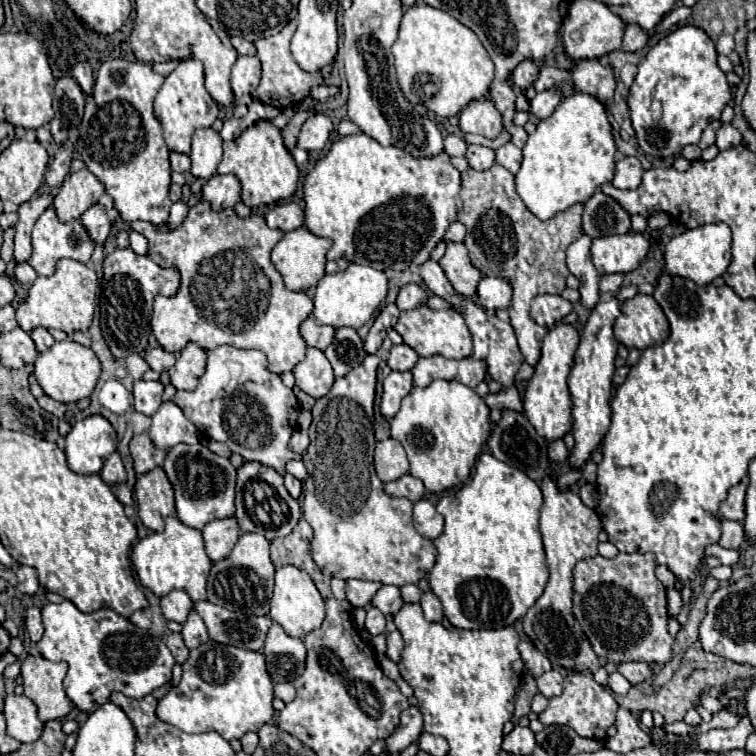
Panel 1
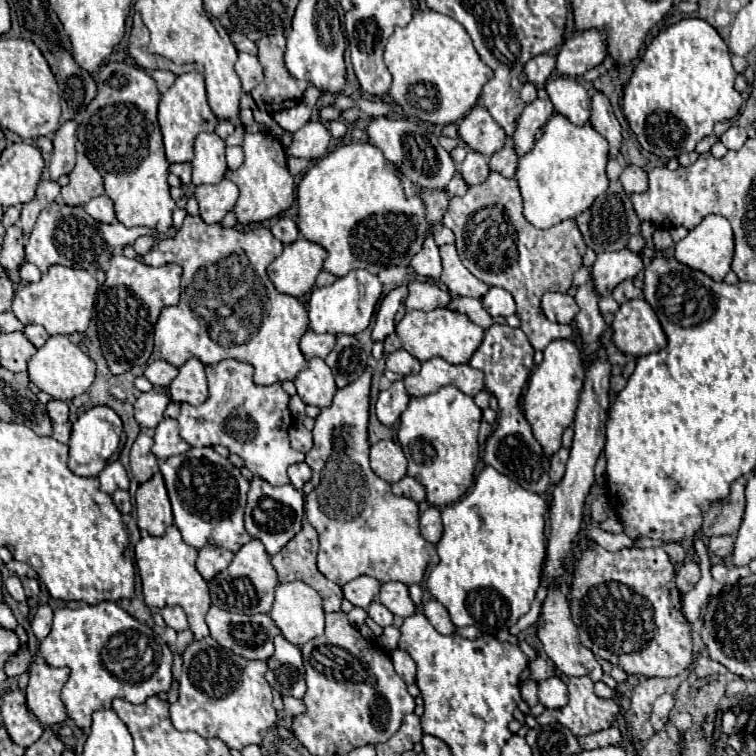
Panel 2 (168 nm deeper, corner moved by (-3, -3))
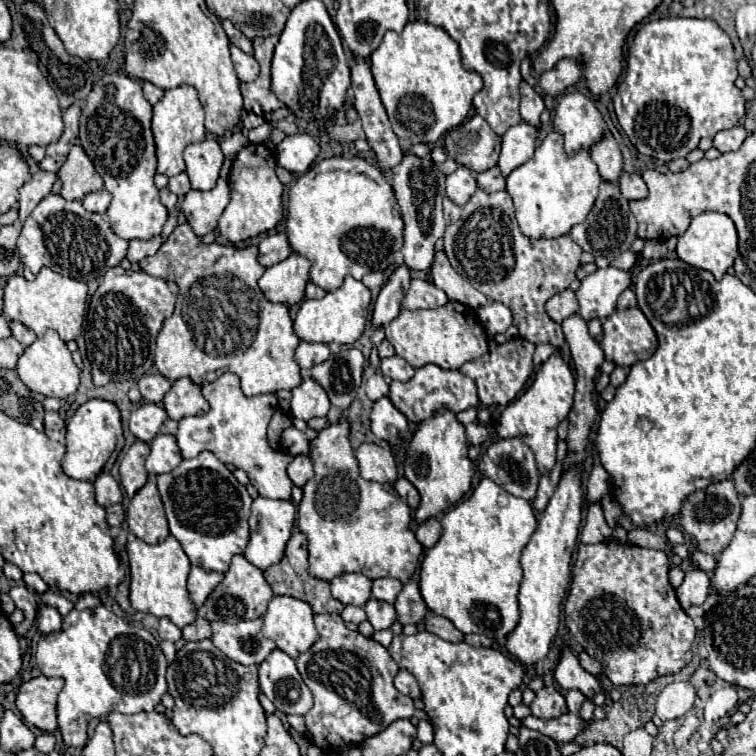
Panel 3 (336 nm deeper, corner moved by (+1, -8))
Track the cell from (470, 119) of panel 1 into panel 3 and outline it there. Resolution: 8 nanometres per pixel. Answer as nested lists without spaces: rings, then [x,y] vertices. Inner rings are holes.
[[[474,114],[470,120],[446,134],[444,150],[460,166],[484,172],[494,168],[498,162],[500,138],[482,116]]]

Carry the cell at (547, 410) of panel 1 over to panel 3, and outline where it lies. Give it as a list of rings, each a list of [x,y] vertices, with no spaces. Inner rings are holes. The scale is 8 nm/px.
[[[558,354],[550,356],[542,364],[542,368],[536,372],[536,376],[534,376],[532,384],[526,388],[526,392],[520,394],[514,402],[510,402],[502,410],[502,414],[494,426],[494,432],[498,438],[514,438],[514,436],[522,438],[534,452],[538,472],[546,474],[556,464],[558,436],[554,430],[568,416],[568,412],[572,408],[572,396],[574,396],[574,376],[572,376],[568,364]]]

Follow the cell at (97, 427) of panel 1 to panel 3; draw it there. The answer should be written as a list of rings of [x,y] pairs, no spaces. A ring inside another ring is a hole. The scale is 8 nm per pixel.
[[[100,398],[86,400],[68,420],[66,454],[62,458],[62,470],[74,480],[94,482],[116,448],[116,428],[122,428],[122,422],[120,422],[120,410],[114,402]]]

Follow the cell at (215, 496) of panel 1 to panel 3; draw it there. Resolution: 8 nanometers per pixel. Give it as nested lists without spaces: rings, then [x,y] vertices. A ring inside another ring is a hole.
[[[202,452],[200,456],[192,460],[182,460],[178,468],[174,468],[168,474],[158,476],[158,492],[164,502],[164,510],[168,516],[170,524],[170,534],[182,544],[188,560],[192,566],[200,566],[206,570],[216,570],[216,572],[226,572],[230,566],[230,560],[234,554],[244,554],[244,548],[250,540],[250,526],[248,526],[248,516],[250,516],[250,504],[252,498],[248,490],[234,478],[234,474],[222,464],[214,454]]]

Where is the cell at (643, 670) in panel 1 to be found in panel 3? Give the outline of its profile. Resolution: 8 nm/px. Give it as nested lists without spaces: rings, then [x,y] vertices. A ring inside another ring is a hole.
[[[580,652],[580,654],[578,654],[578,660],[580,660],[580,666],[582,666],[584,670],[588,670],[590,674],[594,674],[594,676],[598,676],[598,674],[602,672],[600,664],[598,664],[594,658],[590,658],[586,652]]]

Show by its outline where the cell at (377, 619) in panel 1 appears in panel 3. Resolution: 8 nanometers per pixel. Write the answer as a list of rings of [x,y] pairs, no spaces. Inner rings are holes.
[[[370,598],[364,606],[366,614],[368,614],[368,620],[370,624],[374,626],[374,630],[384,630],[384,628],[390,628],[396,620],[396,610],[392,604],[386,604],[382,600],[374,600]]]

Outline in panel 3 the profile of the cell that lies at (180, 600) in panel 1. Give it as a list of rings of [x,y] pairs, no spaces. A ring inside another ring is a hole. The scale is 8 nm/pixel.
[[[160,618],[160,624],[158,624],[158,636],[160,636],[162,640],[176,642],[176,640],[182,638],[182,632],[180,632],[180,628],[178,628],[172,620],[168,620],[168,618]]]

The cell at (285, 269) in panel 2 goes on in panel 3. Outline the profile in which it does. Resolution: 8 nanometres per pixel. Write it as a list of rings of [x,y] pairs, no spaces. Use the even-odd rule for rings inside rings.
[[[292,254],[280,264],[268,268],[258,280],[258,286],[270,302],[292,306],[304,298],[308,270],[310,262],[300,254]]]

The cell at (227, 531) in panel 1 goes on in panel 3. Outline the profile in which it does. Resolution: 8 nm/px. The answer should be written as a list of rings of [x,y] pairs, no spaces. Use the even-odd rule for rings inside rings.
[[[194,566],[190,570],[190,576],[188,576],[188,594],[190,594],[190,600],[194,602],[196,608],[200,608],[206,602],[206,598],[222,582],[222,578],[224,578],[222,574],[208,572],[208,570],[202,570],[198,566]]]

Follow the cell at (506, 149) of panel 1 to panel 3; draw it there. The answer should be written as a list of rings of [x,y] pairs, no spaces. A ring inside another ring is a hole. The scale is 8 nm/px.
[[[494,166],[494,168],[486,170],[486,172],[476,174],[476,182],[478,182],[478,188],[482,188],[484,192],[498,192],[498,190],[506,188],[506,180],[500,174],[498,166]]]

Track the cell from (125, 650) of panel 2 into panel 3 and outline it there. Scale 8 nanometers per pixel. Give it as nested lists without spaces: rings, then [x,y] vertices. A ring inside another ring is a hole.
[[[106,606],[88,608],[88,610],[76,610],[76,608],[70,610],[70,614],[64,616],[64,624],[62,624],[62,628],[60,628],[58,632],[52,632],[52,634],[46,634],[46,636],[40,638],[38,648],[36,648],[36,664],[38,664],[40,672],[42,672],[46,678],[56,678],[56,676],[60,676],[60,678],[66,680],[62,692],[58,694],[58,728],[60,728],[60,734],[62,734],[64,744],[66,744],[66,746],[72,746],[72,748],[84,748],[84,746],[86,746],[86,742],[88,742],[86,730],[88,730],[90,720],[108,716],[110,712],[122,712],[122,714],[136,714],[136,712],[142,712],[142,710],[150,712],[150,710],[154,710],[154,706],[156,706],[156,704],[162,700],[162,696],[166,694],[166,668],[168,668],[168,662],[166,662],[166,658],[164,658],[164,654],[162,654],[162,650],[160,650],[160,646],[158,646],[158,640],[156,640],[148,630],[130,626],[124,618],[118,618],[118,616],[116,616],[110,608],[106,608]]]

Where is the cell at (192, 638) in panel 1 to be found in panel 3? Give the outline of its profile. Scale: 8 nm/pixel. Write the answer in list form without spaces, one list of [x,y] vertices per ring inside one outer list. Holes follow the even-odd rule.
[[[168,536],[162,544],[146,544],[138,538],[130,540],[126,544],[128,560],[130,560],[130,604],[138,612],[154,614],[156,618],[170,618],[178,628],[184,628],[186,624],[192,624],[196,620],[196,606],[192,604],[188,590],[186,590],[186,578],[190,572],[190,560],[184,554],[180,542],[172,536]]]

